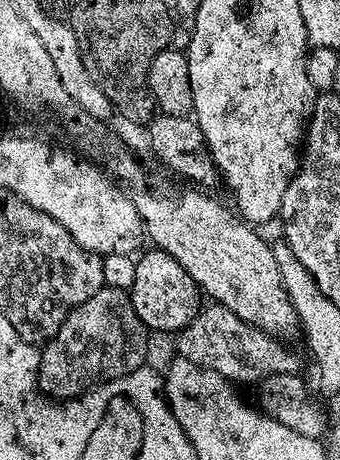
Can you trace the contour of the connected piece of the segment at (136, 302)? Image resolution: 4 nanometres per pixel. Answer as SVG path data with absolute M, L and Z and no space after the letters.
M157 247L148 249L134 263L136 279L132 279L132 287L128 291L132 299L132 307L136 307L136 315L140 315L147 329L155 334L174 335L179 329L192 323L198 310L203 308L204 294L198 288L192 275L172 255Z

